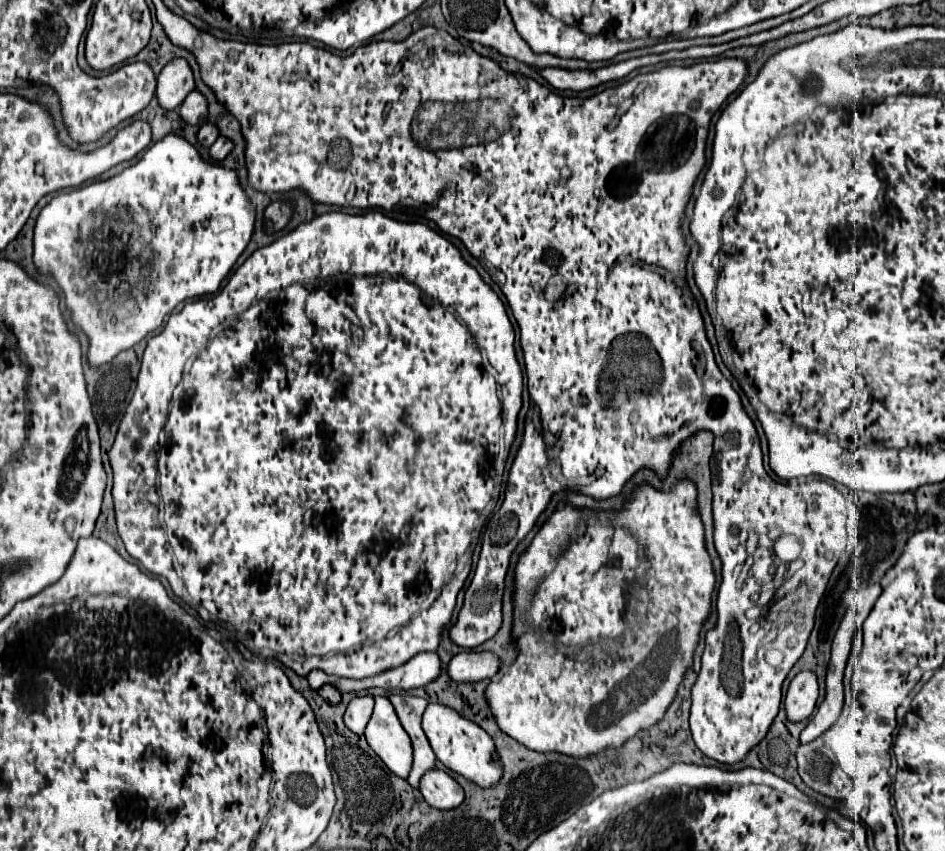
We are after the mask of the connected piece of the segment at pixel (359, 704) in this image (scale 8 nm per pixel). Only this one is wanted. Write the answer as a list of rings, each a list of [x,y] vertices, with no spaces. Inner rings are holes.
[[[356,696],[348,702],[348,708],[344,712],[344,724],[356,732],[356,734],[362,734],[368,720],[370,720],[370,714],[372,714],[372,708],[374,708],[374,700],[372,696]]]

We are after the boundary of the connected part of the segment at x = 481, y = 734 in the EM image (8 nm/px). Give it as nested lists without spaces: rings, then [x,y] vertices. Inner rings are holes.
[[[428,704],[422,716],[422,730],[428,736],[432,752],[448,770],[462,774],[478,786],[492,786],[500,780],[500,764],[496,762],[494,742],[478,724],[462,718],[448,706]]]

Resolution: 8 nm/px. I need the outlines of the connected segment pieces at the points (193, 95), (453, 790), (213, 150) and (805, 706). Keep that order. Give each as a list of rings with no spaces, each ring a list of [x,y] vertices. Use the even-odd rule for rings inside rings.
[[[196,90],[190,92],[188,98],[182,102],[182,106],[178,108],[178,114],[186,124],[198,124],[198,126],[204,124],[206,122],[206,114],[208,114],[206,98]]]
[[[432,768],[422,776],[420,792],[430,806],[440,810],[456,808],[464,800],[462,786],[448,772],[438,768]]]
[[[220,136],[220,138],[210,146],[210,158],[220,162],[220,160],[224,160],[224,158],[228,156],[230,150],[232,150],[232,142],[230,142],[228,138],[222,138],[222,136]]]
[[[804,670],[796,674],[790,682],[788,694],[786,694],[786,714],[792,722],[806,720],[818,700],[818,678],[812,670]]]

